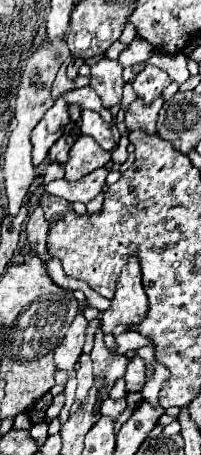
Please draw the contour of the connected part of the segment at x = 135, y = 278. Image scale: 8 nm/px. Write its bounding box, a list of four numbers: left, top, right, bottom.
[101,258,149,334]

